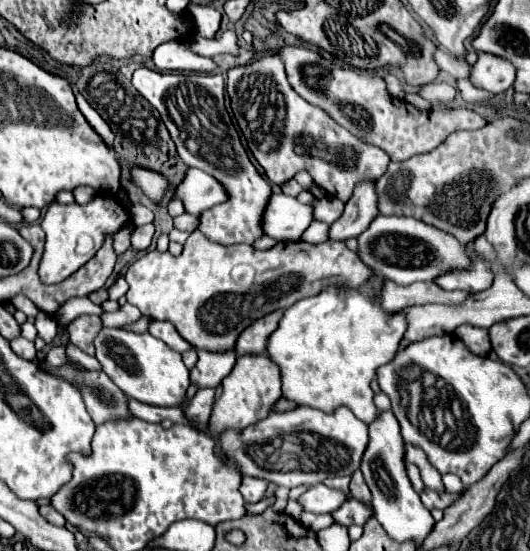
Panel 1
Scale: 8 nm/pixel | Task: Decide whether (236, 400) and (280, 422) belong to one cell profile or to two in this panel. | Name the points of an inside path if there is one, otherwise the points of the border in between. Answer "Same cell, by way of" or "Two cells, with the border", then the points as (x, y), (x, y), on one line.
Two cells, with the border (224, 454), (219, 441), (219, 435), (223, 432), (223, 429), (243, 430), (266, 419), (272, 412)

